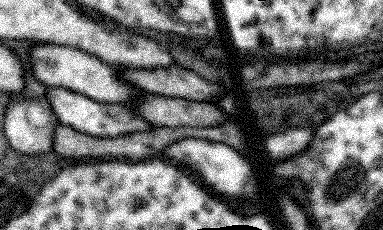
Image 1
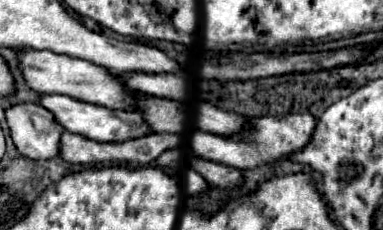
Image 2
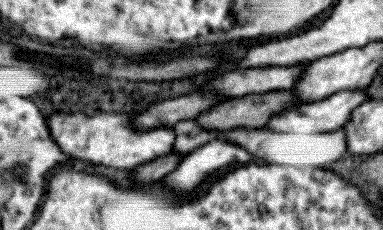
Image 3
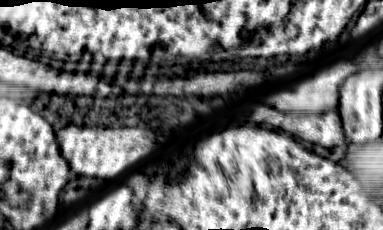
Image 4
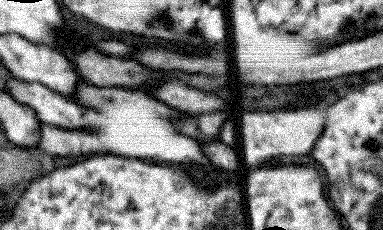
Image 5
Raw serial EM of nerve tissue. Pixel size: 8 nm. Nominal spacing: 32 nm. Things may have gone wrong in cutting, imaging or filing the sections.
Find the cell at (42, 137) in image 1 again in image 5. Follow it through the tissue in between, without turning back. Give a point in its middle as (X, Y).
(21, 127)

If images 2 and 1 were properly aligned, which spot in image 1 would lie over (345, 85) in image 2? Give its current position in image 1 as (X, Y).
(340, 97)

